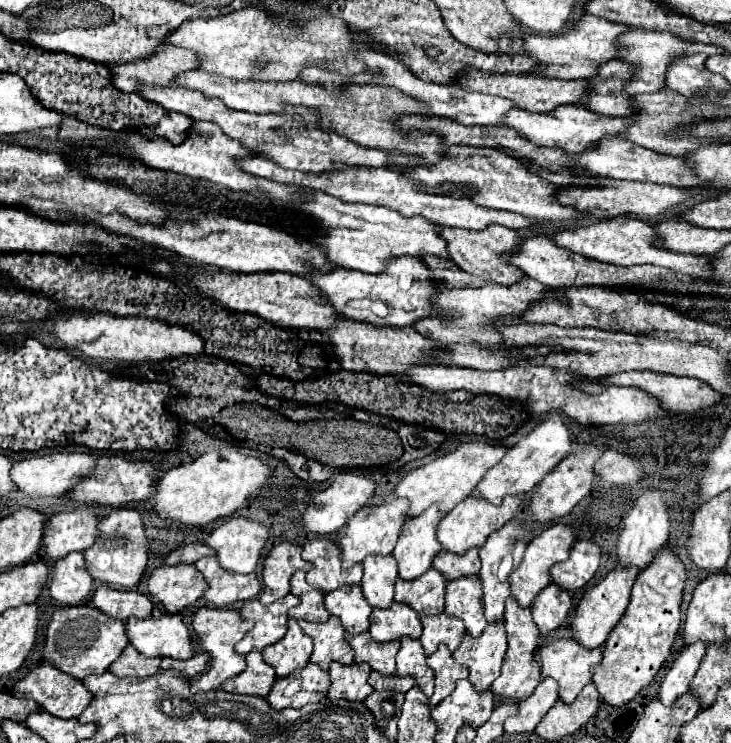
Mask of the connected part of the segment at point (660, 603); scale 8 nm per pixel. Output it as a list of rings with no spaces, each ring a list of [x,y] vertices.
[[[662,549],[652,567],[646,567],[638,575],[632,587],[630,605],[618,625],[610,631],[602,649],[602,661],[592,675],[600,699],[608,705],[622,707],[630,703],[646,685],[650,685],[650,681],[656,677],[662,663],[670,655],[670,647],[680,625],[680,601],[684,583],[684,565],[668,549]]]

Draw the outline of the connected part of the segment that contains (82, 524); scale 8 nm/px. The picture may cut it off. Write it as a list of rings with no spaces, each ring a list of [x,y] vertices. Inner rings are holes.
[[[86,509],[62,511],[46,521],[40,549],[48,559],[62,559],[72,551],[86,551],[98,535],[98,519]]]

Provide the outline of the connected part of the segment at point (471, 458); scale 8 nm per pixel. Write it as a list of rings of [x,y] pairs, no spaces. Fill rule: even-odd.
[[[462,443],[456,451],[446,453],[438,459],[434,459],[428,465],[422,465],[408,475],[402,477],[402,481],[396,485],[394,493],[402,499],[410,501],[410,509],[406,513],[408,519],[418,517],[424,509],[428,509],[432,503],[438,505],[440,513],[452,511],[460,501],[464,501],[476,487],[476,483],[484,477],[484,473],[494,467],[500,457],[506,453],[504,447],[498,445],[486,445],[486,443]]]

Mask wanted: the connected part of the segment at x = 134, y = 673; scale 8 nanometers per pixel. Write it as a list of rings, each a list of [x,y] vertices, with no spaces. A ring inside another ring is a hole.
[[[126,645],[126,649],[122,651],[122,655],[108,667],[110,673],[114,673],[116,677],[152,677],[158,669],[160,669],[160,657],[144,657],[138,651],[134,651],[134,647]]]

